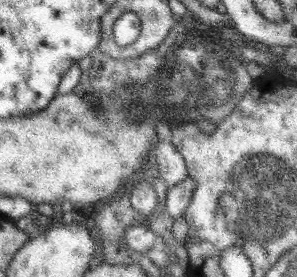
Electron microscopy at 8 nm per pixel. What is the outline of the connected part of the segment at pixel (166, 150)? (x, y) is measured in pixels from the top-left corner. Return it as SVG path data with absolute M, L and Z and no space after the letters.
M169 140L155 146L155 155L160 177L165 180L168 187L180 184L188 177L184 158Z

